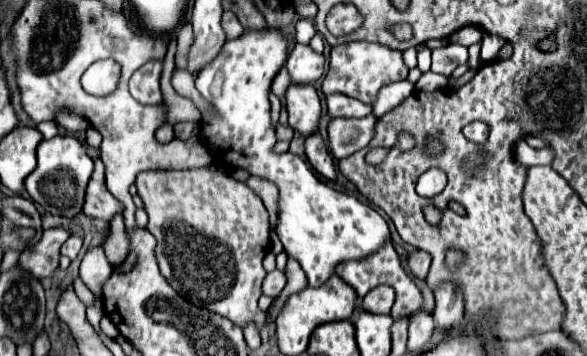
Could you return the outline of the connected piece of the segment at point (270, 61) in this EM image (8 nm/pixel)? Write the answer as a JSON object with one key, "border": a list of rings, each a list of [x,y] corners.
{"border":[[[250,30],[244,32],[238,40],[226,40],[218,56],[200,70],[196,78],[196,90],[200,96],[212,106],[212,112],[206,112],[200,120],[200,138],[206,144],[208,152],[214,156],[222,156],[228,168],[240,168],[250,172],[252,176],[264,178],[278,188],[278,218],[276,218],[276,234],[284,244],[288,256],[296,258],[302,270],[308,276],[310,286],[322,286],[336,274],[336,266],[348,260],[364,260],[370,254],[376,254],[388,240],[390,228],[386,220],[370,206],[358,202],[352,196],[346,196],[330,186],[326,186],[316,174],[308,168],[308,164],[296,154],[276,154],[276,132],[270,122],[270,102],[268,90],[274,74],[286,60],[286,38],[278,30]]]}

